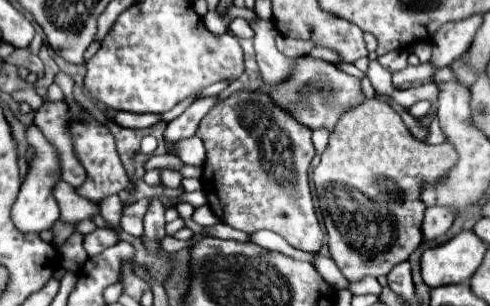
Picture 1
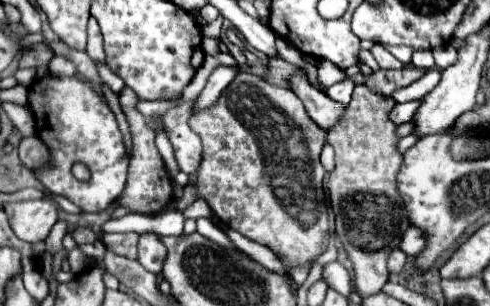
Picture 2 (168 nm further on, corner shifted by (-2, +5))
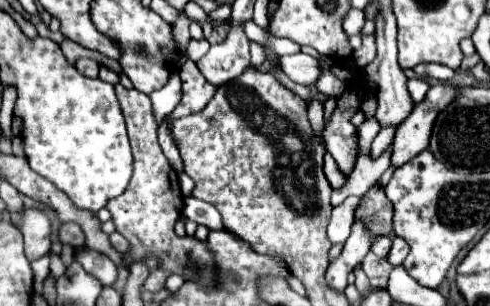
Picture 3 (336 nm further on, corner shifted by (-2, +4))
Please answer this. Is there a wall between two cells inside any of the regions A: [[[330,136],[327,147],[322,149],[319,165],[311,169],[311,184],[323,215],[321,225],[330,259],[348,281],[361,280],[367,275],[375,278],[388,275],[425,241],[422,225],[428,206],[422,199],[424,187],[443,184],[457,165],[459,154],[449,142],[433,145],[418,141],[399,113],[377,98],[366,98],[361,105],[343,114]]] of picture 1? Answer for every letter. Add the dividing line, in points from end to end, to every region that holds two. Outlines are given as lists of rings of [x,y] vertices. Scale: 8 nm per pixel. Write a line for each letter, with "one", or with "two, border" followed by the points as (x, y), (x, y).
A: one

